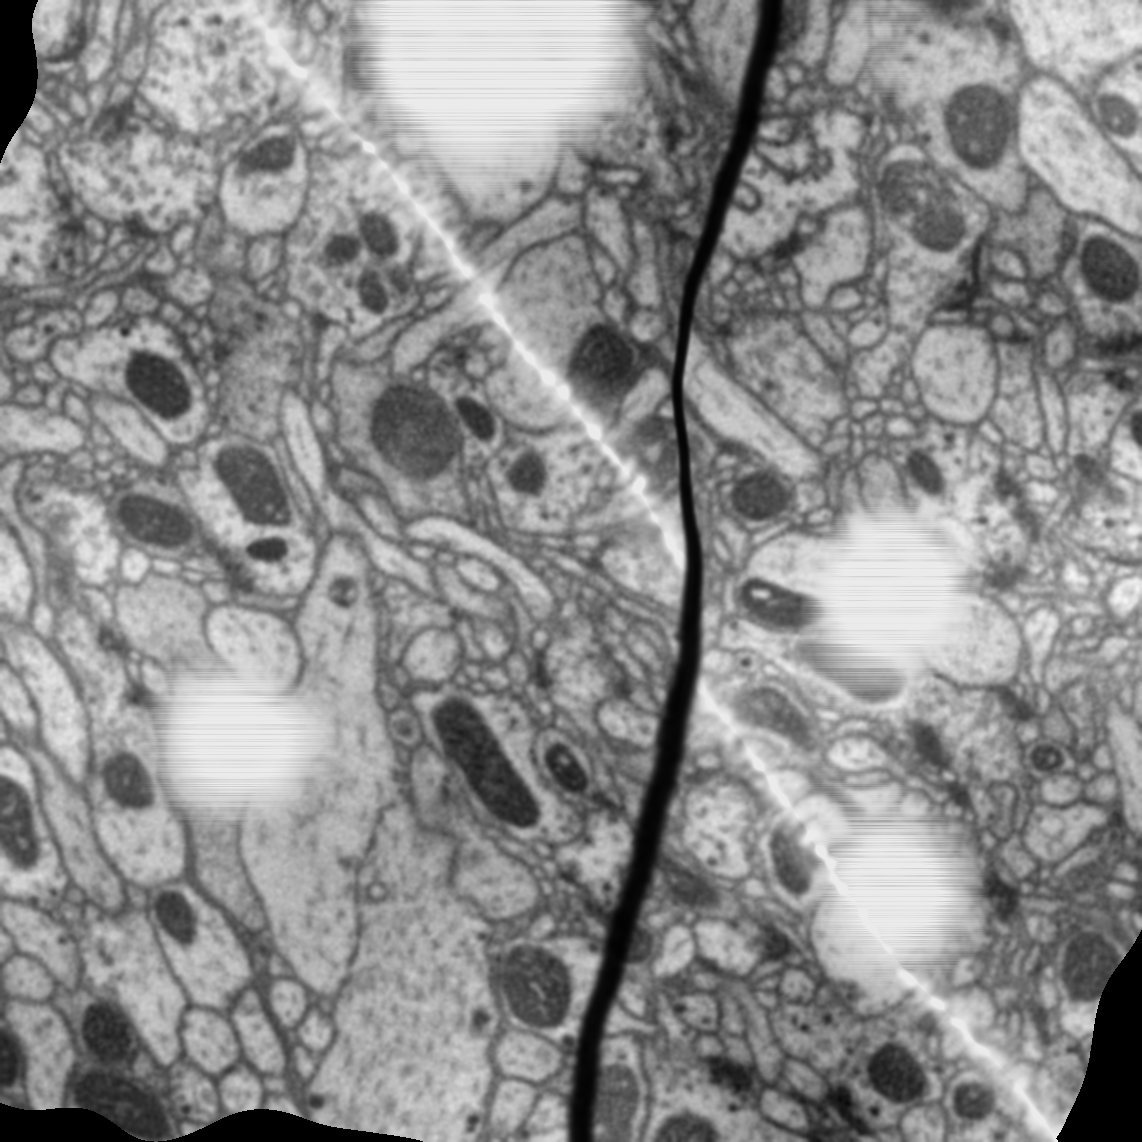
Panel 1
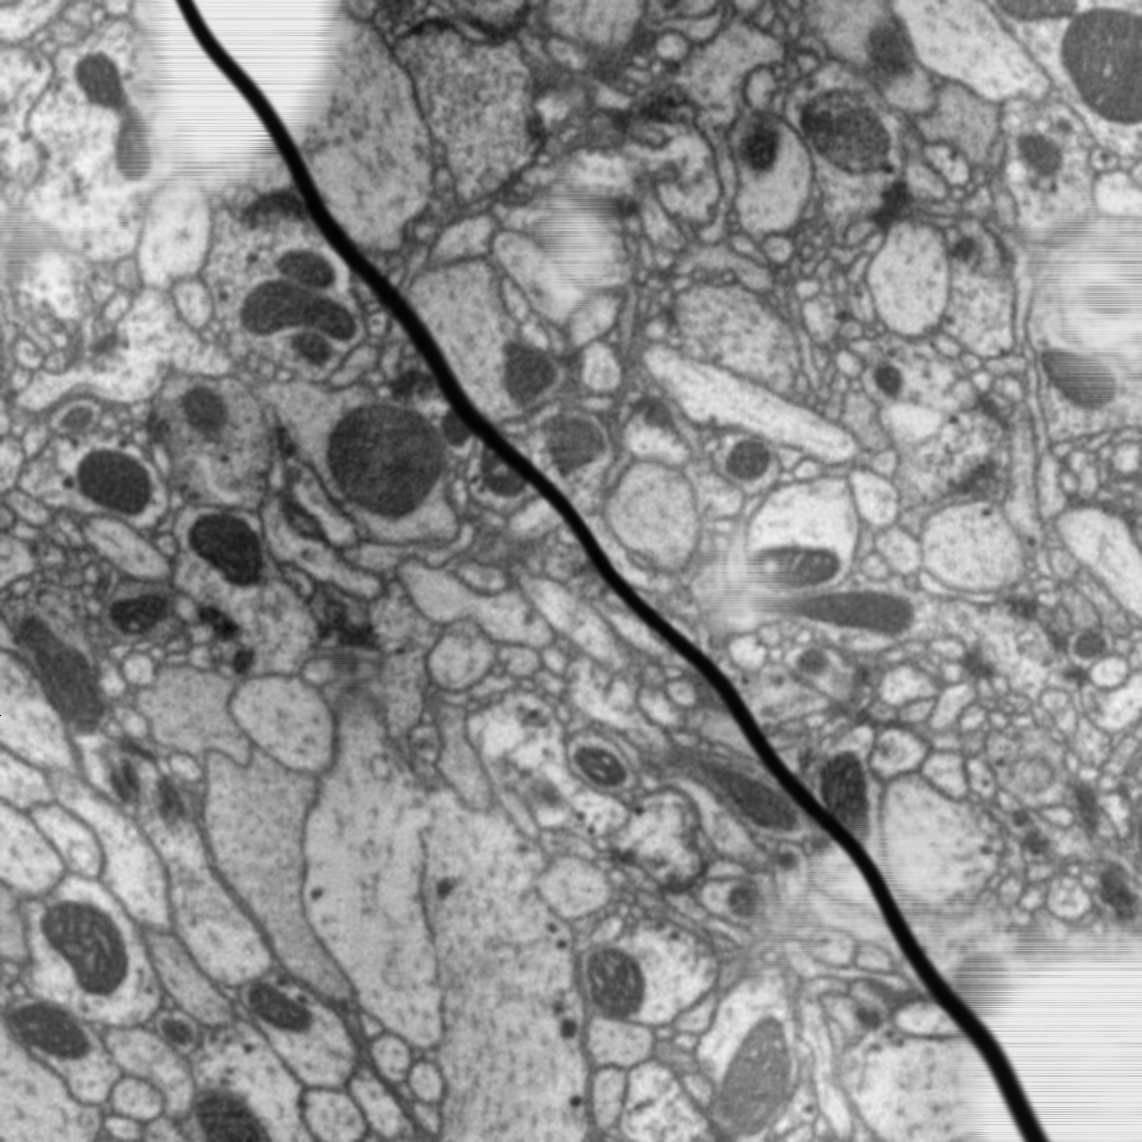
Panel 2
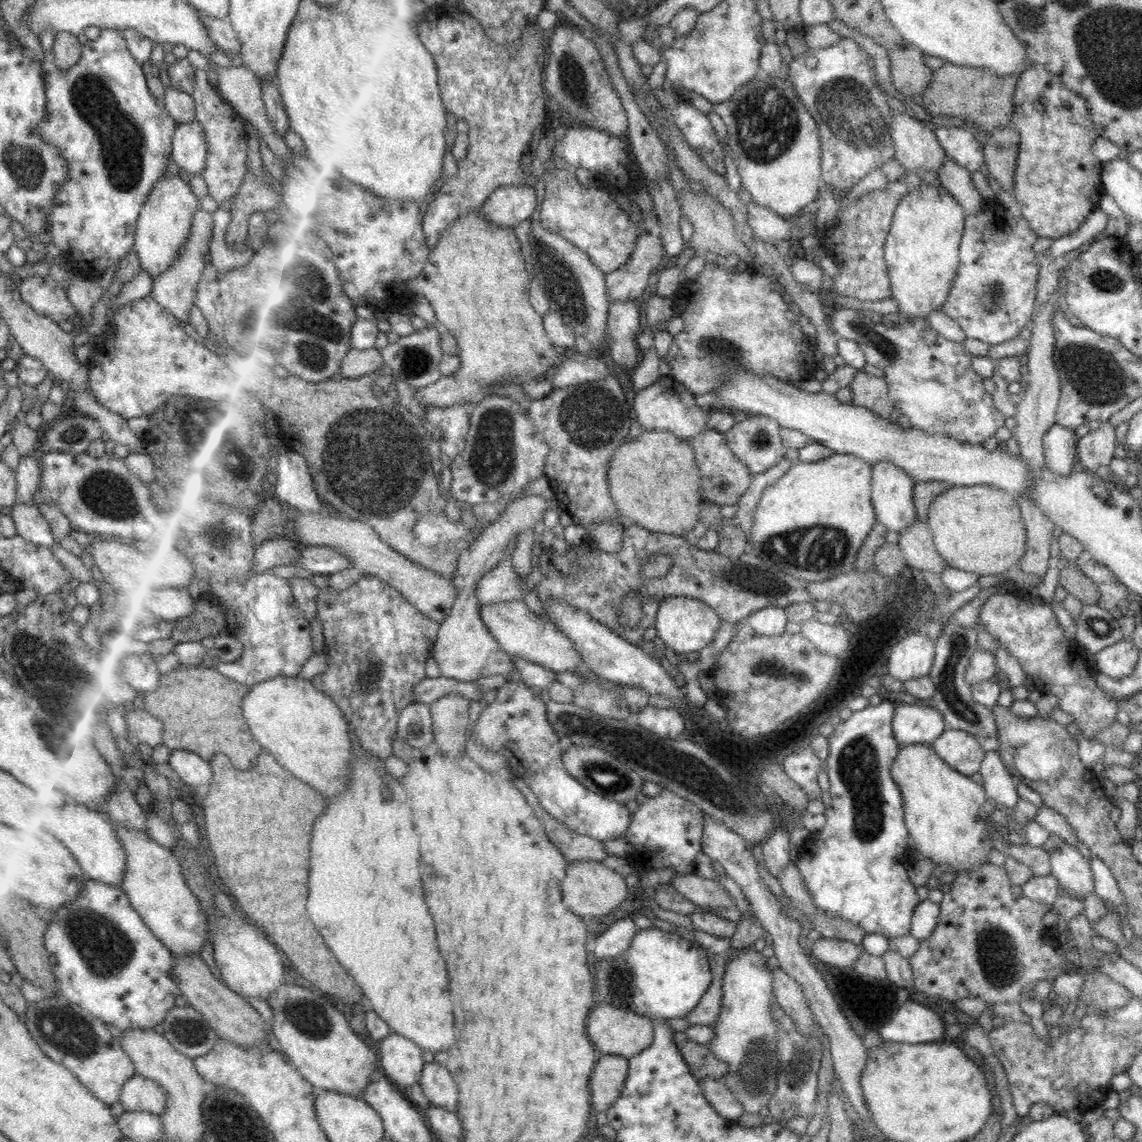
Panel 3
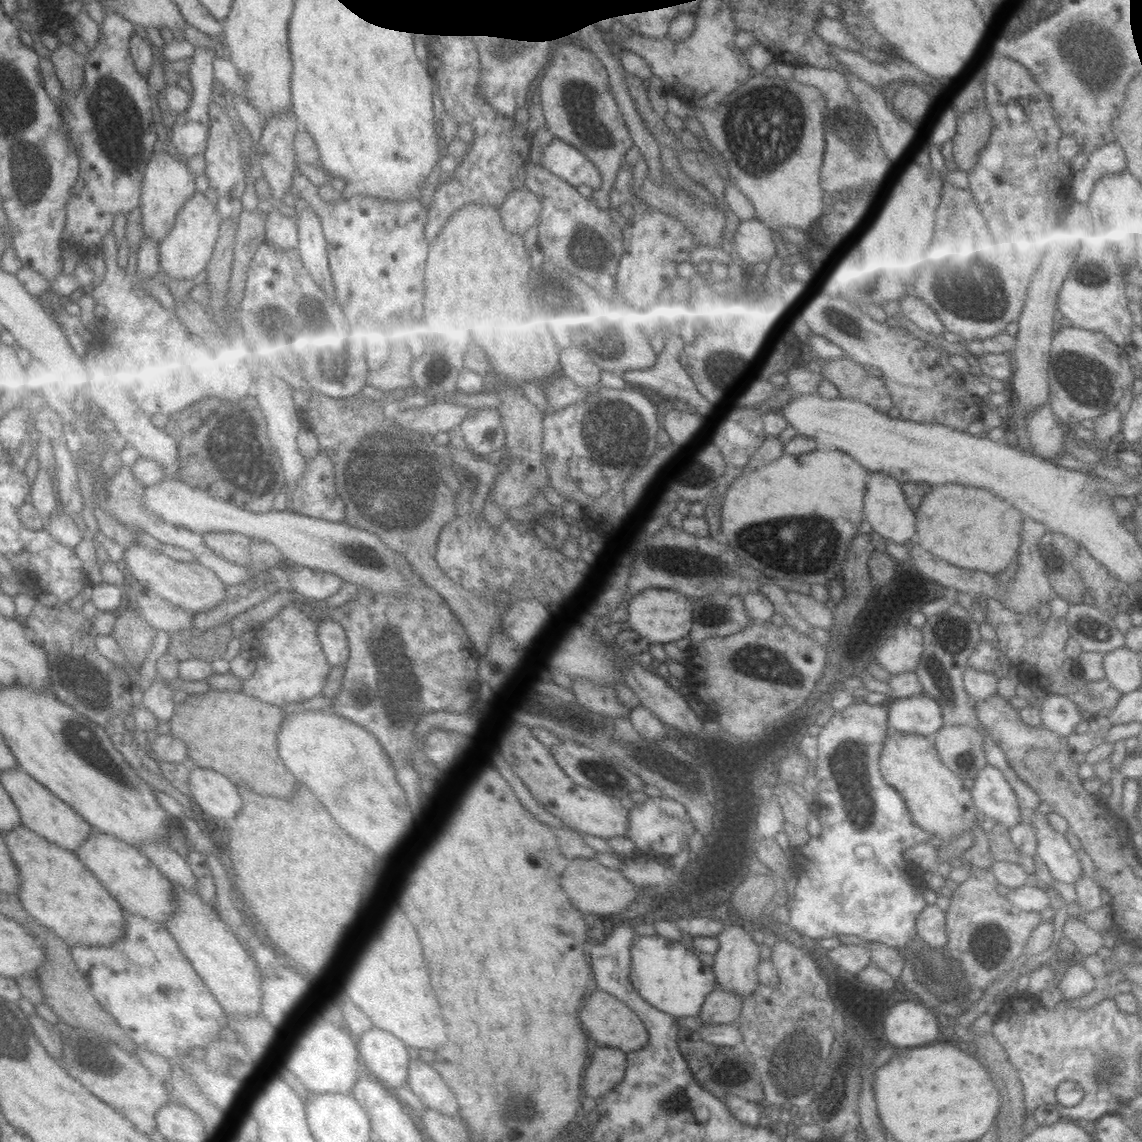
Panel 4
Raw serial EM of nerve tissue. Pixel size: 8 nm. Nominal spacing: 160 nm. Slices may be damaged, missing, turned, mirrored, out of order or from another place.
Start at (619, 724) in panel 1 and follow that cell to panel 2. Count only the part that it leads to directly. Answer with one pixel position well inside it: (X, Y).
(652, 701)

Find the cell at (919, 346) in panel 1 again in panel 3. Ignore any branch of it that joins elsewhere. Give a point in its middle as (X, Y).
(921, 250)

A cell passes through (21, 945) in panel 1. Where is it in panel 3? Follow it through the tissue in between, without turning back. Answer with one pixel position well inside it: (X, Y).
(153, 1057)

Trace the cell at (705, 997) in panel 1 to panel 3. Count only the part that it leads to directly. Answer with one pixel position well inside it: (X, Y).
(836, 953)

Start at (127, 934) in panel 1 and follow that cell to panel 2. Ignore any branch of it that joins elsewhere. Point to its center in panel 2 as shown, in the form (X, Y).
(238, 1058)

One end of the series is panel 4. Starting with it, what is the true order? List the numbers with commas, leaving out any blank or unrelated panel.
4, 3, 2, 1

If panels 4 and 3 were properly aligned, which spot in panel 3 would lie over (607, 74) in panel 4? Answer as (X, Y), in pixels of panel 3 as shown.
(612, 58)

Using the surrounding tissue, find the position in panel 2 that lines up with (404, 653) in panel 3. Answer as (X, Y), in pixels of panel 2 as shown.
(408, 656)

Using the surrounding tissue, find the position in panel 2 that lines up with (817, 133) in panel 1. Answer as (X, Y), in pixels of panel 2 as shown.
(734, 95)

